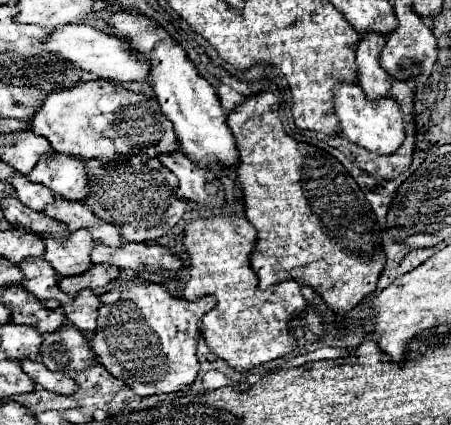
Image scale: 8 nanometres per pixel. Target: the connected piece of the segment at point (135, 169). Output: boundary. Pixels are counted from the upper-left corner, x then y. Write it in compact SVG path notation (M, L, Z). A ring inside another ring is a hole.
M144 154L118 162L118 166L102 164L98 160L86 160L90 174L90 198L86 206L102 218L122 230L126 242L154 242L166 236L176 226L186 210L186 202L176 198L178 178L158 162L158 158L146 158Z

